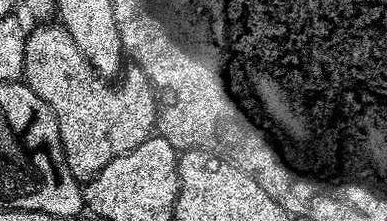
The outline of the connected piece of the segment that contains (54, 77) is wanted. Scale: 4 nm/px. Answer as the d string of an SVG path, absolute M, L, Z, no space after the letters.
M37 23L28 30L23 80L57 116L65 162L77 181L90 181L111 159L127 155L127 151L154 136L157 94L149 76L141 69L129 67L124 70L124 77L125 81L118 80L118 85L113 86L96 73L60 23Z

